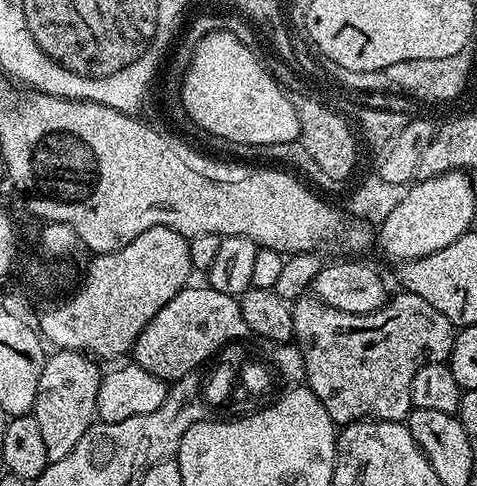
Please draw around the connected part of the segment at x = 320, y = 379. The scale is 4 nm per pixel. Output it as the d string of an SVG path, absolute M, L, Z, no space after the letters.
M407 291L389 296L378 311L354 315L338 311L322 303L315 295L300 297L292 306L294 341L300 346L302 359L306 359L306 385L312 394L326 407L326 415L338 427L353 421L403 422L412 412L410 383L422 366L447 362L452 350L454 326L442 311L434 311L426 299Z

